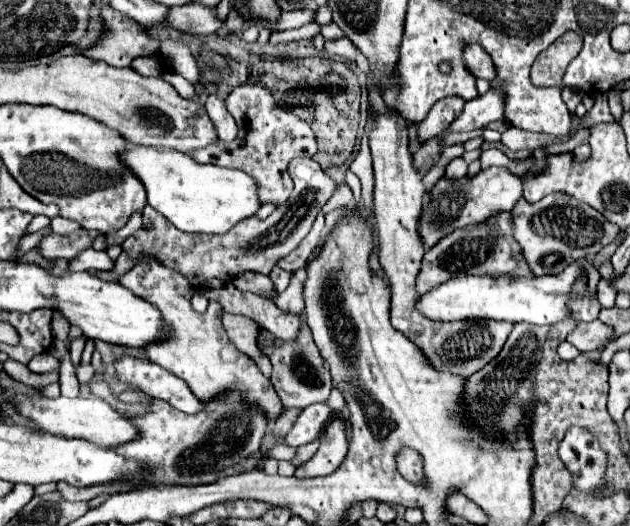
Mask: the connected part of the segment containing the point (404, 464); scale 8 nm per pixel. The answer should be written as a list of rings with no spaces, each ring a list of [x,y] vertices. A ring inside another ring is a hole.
[[[401,448],[395,456],[399,474],[409,480],[411,484],[427,484],[427,478],[423,476],[423,456],[413,448]]]

